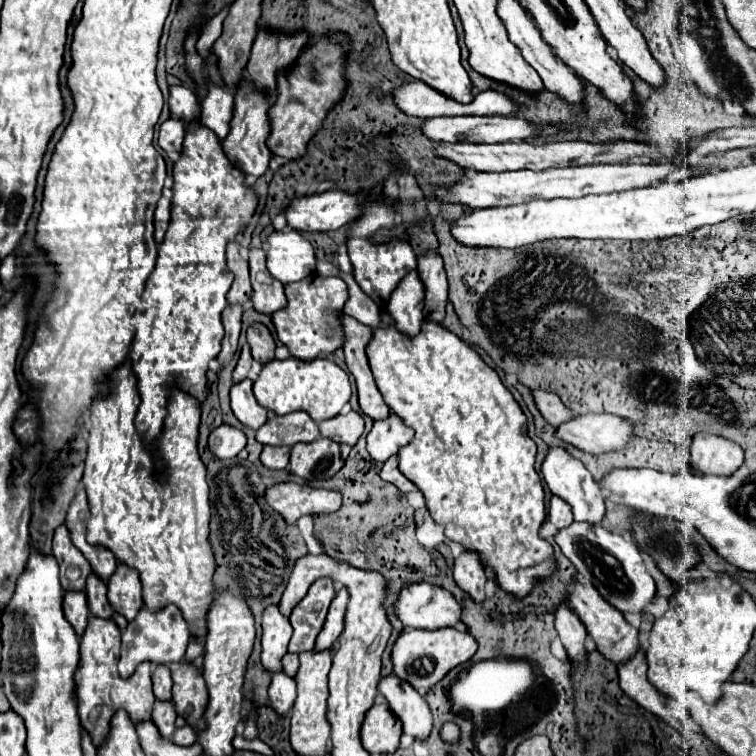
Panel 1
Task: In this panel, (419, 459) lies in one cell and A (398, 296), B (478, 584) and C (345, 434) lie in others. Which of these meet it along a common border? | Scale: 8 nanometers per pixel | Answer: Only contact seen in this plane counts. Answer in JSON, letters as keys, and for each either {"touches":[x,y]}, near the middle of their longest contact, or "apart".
{"A":{"touches":[398,330]},"B":{"touches":[476,554]},"C":"apart"}

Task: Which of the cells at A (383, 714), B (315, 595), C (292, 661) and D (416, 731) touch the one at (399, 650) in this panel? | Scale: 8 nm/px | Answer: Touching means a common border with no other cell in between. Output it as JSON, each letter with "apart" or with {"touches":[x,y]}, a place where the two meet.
{"A":"apart","B":"apart","C":"apart","D":{"touches":[408,684]}}

